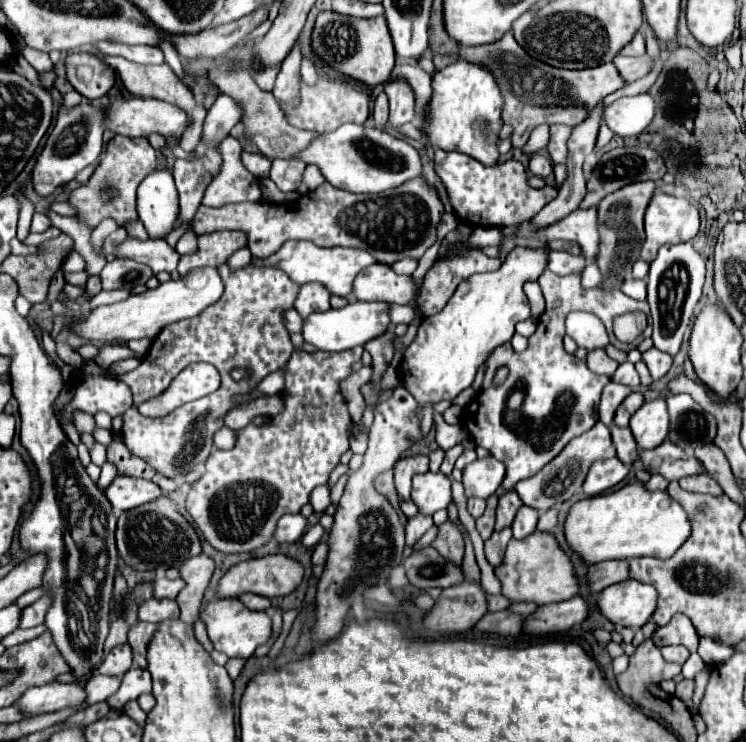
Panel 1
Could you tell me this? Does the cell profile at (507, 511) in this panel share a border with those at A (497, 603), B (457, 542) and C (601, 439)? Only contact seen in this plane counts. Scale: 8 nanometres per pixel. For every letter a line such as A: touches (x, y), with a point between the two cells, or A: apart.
A: apart
B: apart
C: touches (519, 496)

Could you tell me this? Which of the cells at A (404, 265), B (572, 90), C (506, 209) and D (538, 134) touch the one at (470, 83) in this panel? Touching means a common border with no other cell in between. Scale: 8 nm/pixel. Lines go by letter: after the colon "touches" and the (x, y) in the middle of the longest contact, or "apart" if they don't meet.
A: apart
B: touches (494, 79)
C: touches (467, 155)
D: apart

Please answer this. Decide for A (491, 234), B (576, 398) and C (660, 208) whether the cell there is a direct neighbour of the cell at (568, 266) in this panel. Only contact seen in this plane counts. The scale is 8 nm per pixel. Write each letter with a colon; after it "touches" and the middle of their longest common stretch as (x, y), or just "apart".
A: apart
B: touches (560, 274)
C: apart

